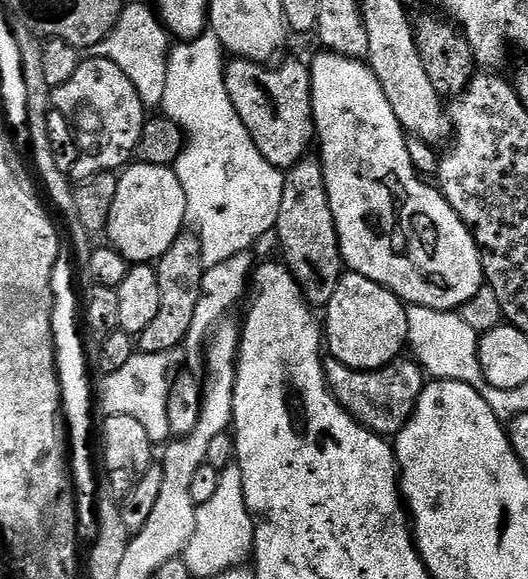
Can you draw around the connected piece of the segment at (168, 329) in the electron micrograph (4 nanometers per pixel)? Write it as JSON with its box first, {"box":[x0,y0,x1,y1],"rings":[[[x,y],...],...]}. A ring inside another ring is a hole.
{"box":[136,231,204,353],"rings":[[[190,231],[183,232],[164,255],[156,262],[160,279],[160,315],[152,319],[152,324],[143,333],[137,334],[136,345],[143,353],[173,353],[186,340],[196,315],[196,303],[200,303],[200,287],[204,266],[201,244]]]}

